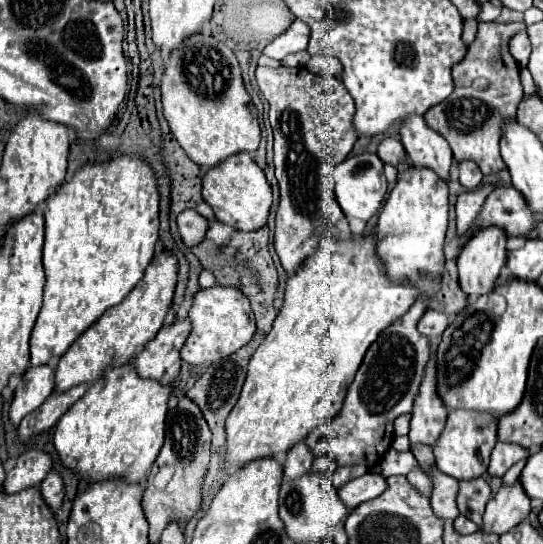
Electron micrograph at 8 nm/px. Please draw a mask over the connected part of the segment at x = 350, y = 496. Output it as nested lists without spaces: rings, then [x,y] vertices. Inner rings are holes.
[[[366,472],[364,476],[354,478],[352,482],[344,484],[338,490],[338,496],[348,508],[356,508],[366,500],[380,496],[384,490],[386,490],[386,478],[374,472]]]

